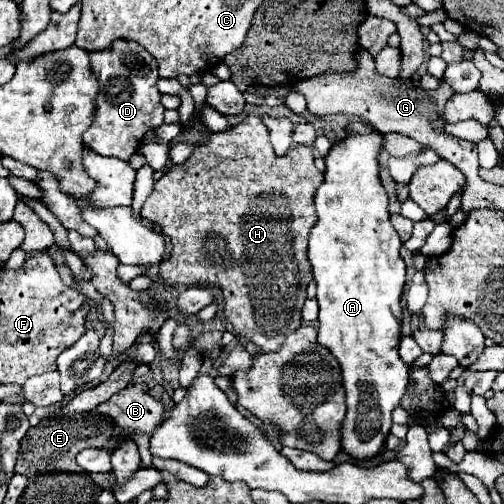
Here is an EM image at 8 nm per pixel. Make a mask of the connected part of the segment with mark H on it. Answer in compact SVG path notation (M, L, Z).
M245 115L237 125L229 127L227 131L219 131L219 133L211 133L209 139L201 145L195 147L193 155L187 159L187 163L179 163L179 165L171 165L163 177L159 181L155 181L155 187L151 191L151 195L147 197L147 201L143 203L141 215L147 217L149 221L157 223L163 233L171 239L173 243L173 251L171 255L159 265L159 283L163 283L165 287L183 287L183 285L213 285L217 289L221 289L223 293L223 313L225 319L231 323L233 333L237 337L237 345L229 351L229 355L223 359L223 363L217 367L219 375L227 375L233 377L237 371L249 371L249 367L253 365L253 355L247 351L247 343L253 343L257 347L257 355L261 355L261 351L279 351L281 345L285 343L285 337L293 331L297 331L303 321L301 321L301 307L307 299L305 287L309 285L309 281L313 279L311 275L311 263L307 259L307 239L309 239L309 229L313 227L313 223L317 221L315 215L315 205L313 205L313 195L315 189L321 185L323 181L323 173L317 171L317 167L313 165L313 151L305 145L297 145L293 147L287 155L277 157L271 149L271 141L269 141L269 129L263 125L263 121L257 115Z

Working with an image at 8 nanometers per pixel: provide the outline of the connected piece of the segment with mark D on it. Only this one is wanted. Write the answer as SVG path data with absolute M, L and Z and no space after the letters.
M115 41L107 51L91 53L91 69L99 81L97 117L83 133L83 143L105 157L119 157L129 161L139 139L149 127L163 125L165 107L157 89L157 61L149 51L135 41Z

